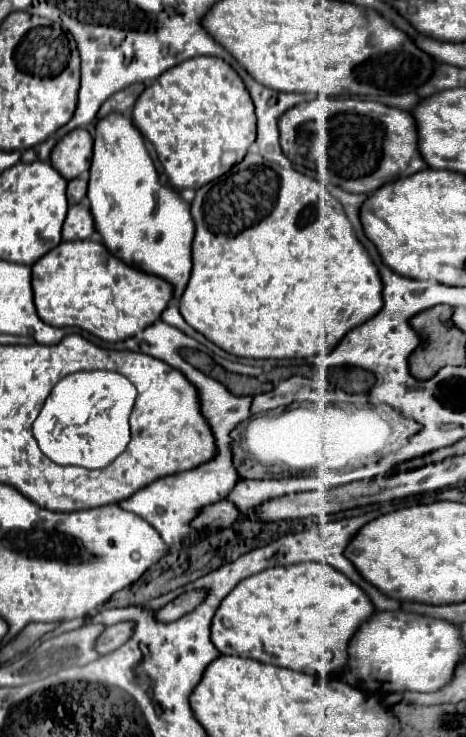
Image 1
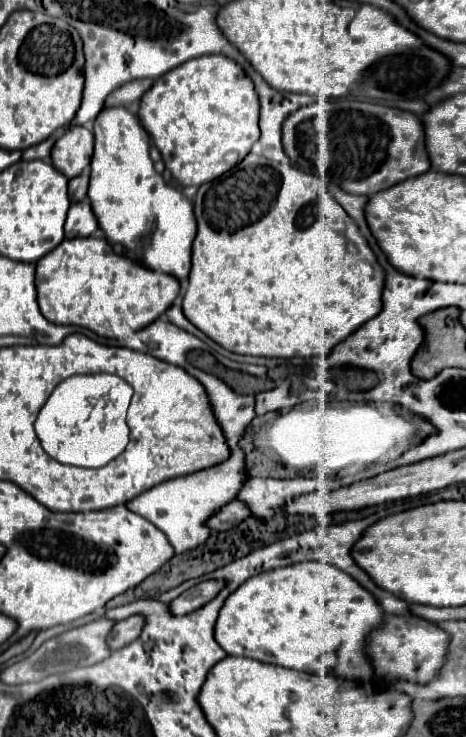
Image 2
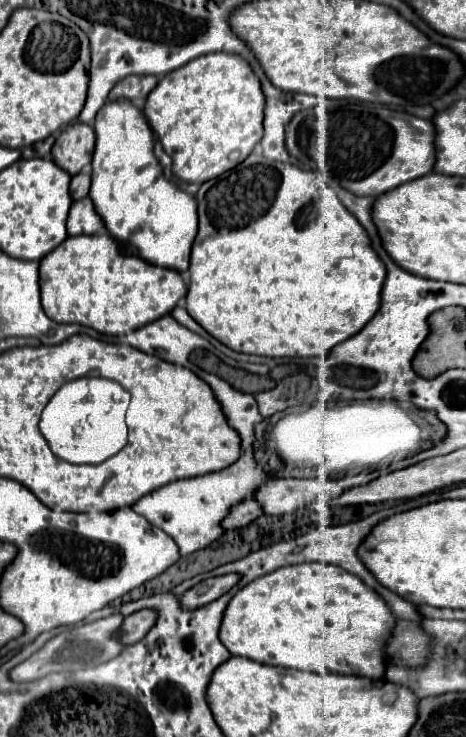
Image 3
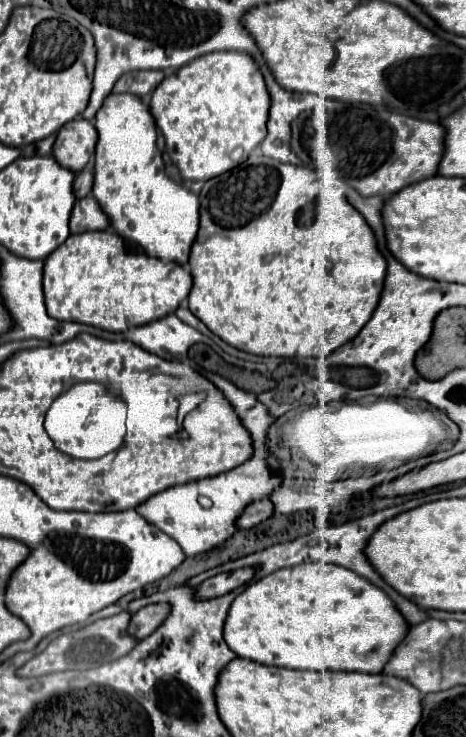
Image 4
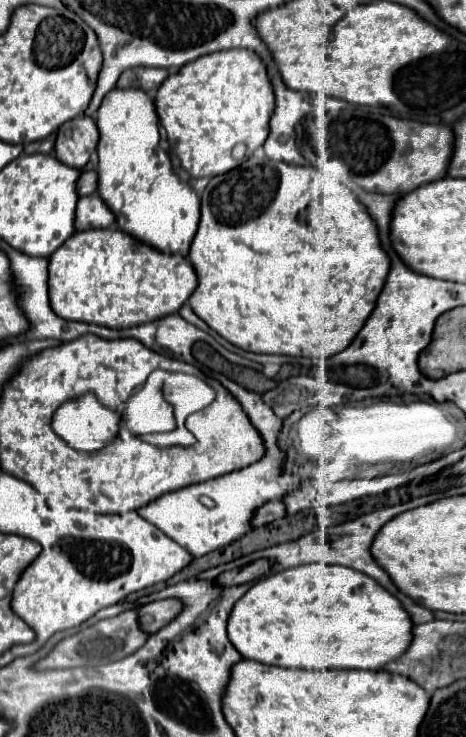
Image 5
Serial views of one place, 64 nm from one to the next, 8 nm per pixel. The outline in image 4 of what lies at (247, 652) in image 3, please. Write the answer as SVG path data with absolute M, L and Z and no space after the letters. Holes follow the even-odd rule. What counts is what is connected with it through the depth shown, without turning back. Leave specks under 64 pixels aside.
M310 562L276 570L270 576L248 584L248 588L230 606L224 624L224 640L240 658L248 658L266 666L378 674L390 660L392 652L406 638L408 628L410 626L400 620L400 612L392 608L392 600L388 600L380 588L368 584L364 576L358 576L356 572L336 564Z

